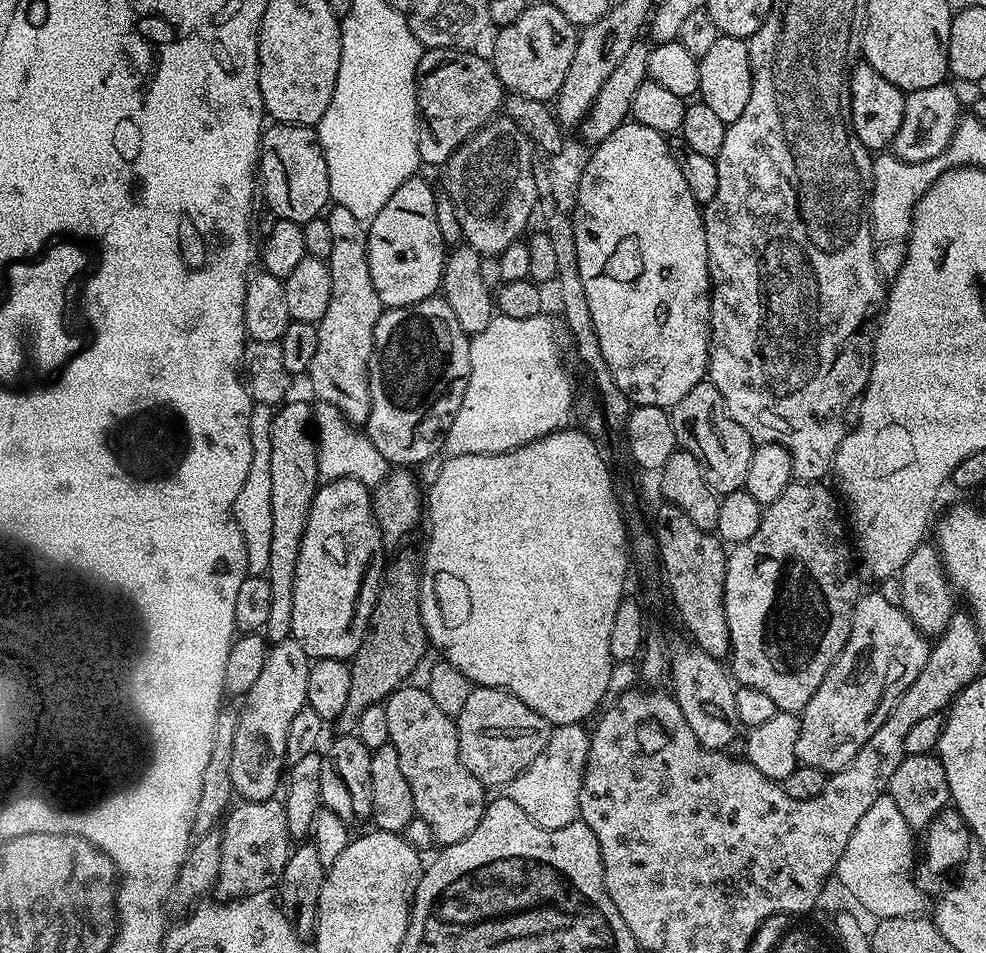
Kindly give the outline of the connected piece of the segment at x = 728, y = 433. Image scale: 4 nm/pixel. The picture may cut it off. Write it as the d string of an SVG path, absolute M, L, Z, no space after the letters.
M702 382L682 398L670 410L676 443L683 451L698 458L706 482L717 494L738 492L746 482L746 470L750 470L750 458L754 441L730 414L722 394L711 382Z

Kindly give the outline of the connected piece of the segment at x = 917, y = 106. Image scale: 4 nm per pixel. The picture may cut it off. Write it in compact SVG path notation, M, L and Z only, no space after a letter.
M945 82L938 86L926 86L922 90L914 90L904 97L904 117L902 126L898 126L898 134L894 134L890 145L891 155L902 162L926 162L943 156L952 147L952 139L956 128L960 125L962 111L960 112L960 96L951 88L951 83Z

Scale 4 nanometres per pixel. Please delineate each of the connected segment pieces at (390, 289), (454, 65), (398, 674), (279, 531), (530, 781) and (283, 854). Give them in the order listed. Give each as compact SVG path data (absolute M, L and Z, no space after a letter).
M417 174L411 176L406 183L398 186L398 190L390 198L390 202L386 202L386 206L382 206L382 210L378 210L378 214L367 225L368 234L368 261L370 262L370 278L374 278L374 290L378 290L378 298L384 308L407 308L423 300L433 299L440 292L440 279L444 273L444 262L446 259L446 245L442 234L438 234L438 218L436 217L436 192L422 178L423 175Z
M429 48L420 60L416 71L416 101L419 102L422 113L418 154L425 165L447 165L458 146L462 146L462 142L469 140L475 132L493 119L505 103L506 89L493 70L491 59L484 57L483 60L478 53L476 50L462 48Z
M400 560L400 564L388 573L389 588L381 597L379 608L375 608L370 634L350 661L350 694L342 714L334 721L336 736L353 735L363 711L375 704L384 704L407 681L404 679L425 663L426 659L420 655L424 636L420 629L421 619L416 616L416 576L408 576L408 572L412 572L412 568Z
M296 400L293 404L285 403L283 406L275 409L275 416L273 418L272 437L270 438L271 453L270 453L270 473L271 473L271 519L274 522L271 527L271 549L270 549L270 566L266 573L268 581L270 582L270 618L268 619L268 626L266 629L266 639L269 645L277 644L283 640L289 639L292 635L292 619L294 618L294 566L298 566L298 550L302 546L302 534L306 530L306 518L310 514L310 506L312 500L316 497L316 489L321 483L321 476L319 474L319 454L318 454L318 440L314 435L314 408L313 405L303 404L302 401Z
M584 724L555 725L542 754L538 754L538 758L534 758L534 762L530 762L530 766L518 774L518 778L506 785L506 795L538 828L558 830L577 823L582 778L589 750L590 732Z
M276 798L244 800L237 808L236 806L237 804L223 817L222 827L219 829L222 850L216 888L224 898L272 892L280 883L290 853L286 810Z

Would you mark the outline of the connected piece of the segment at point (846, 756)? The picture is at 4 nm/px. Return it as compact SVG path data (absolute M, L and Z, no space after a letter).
M879 590L865 591L857 599L850 638L830 666L822 686L799 713L798 761L829 774L842 770L866 746L870 734L886 722L898 698L926 666L929 637L916 629L899 604L886 602Z

